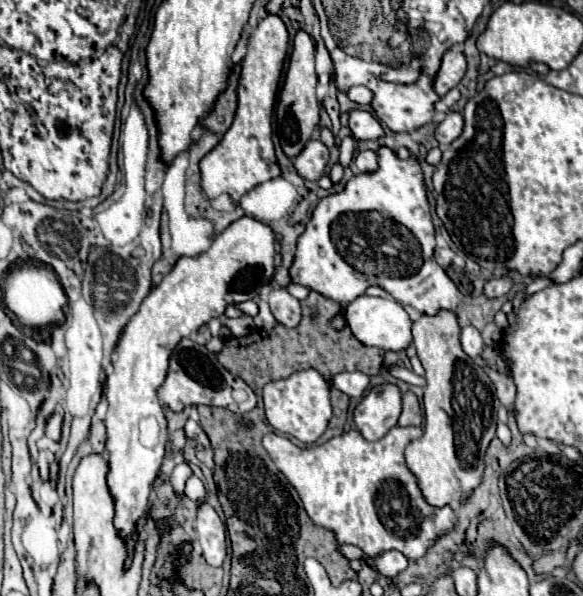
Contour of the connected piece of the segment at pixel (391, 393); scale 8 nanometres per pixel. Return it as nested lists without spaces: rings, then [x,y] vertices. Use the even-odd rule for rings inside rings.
[[[381,384],[359,402],[353,412],[357,430],[365,440],[383,438],[393,426],[397,426],[401,414],[401,392],[395,384]]]

